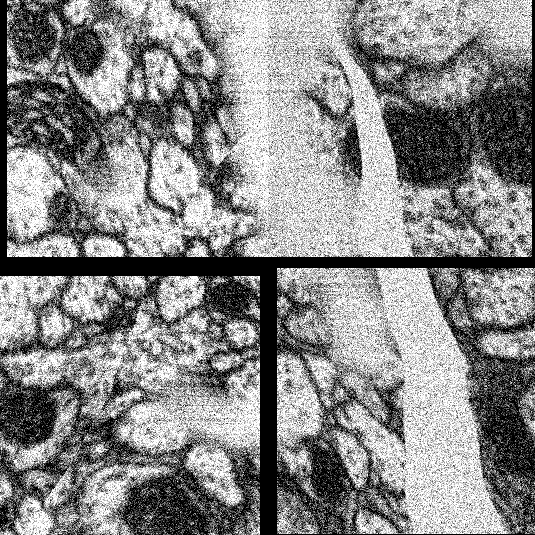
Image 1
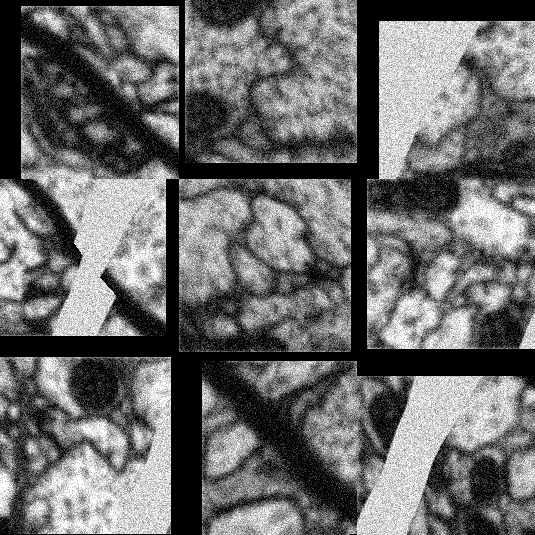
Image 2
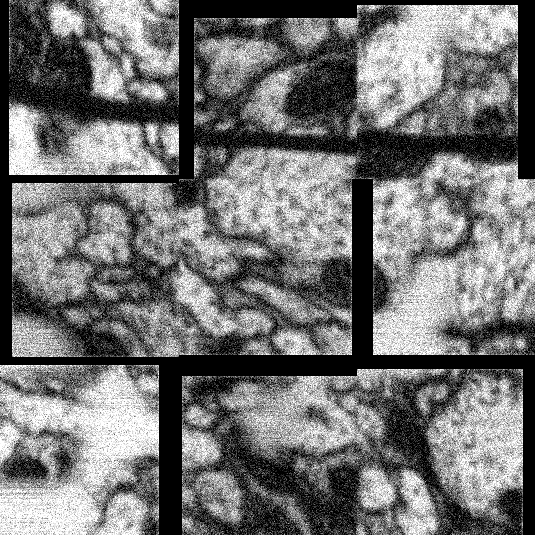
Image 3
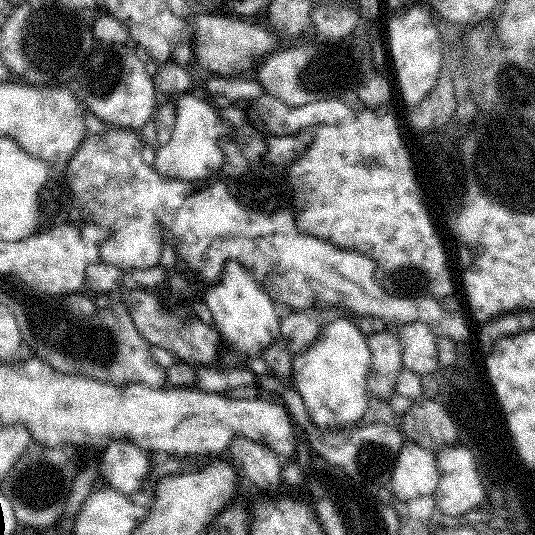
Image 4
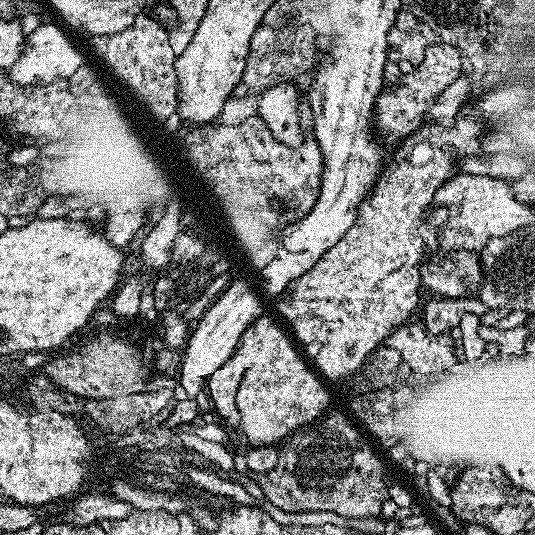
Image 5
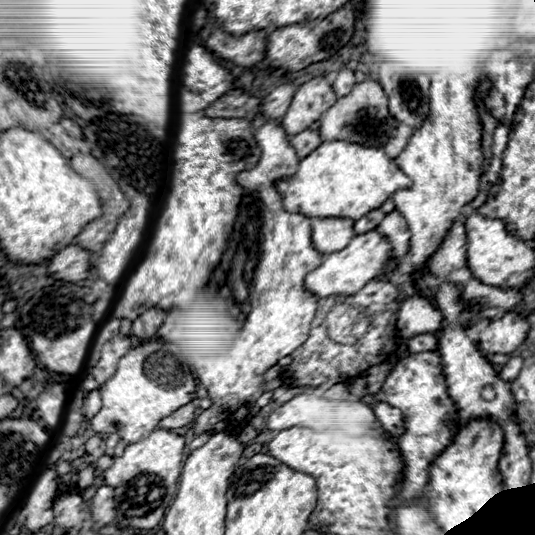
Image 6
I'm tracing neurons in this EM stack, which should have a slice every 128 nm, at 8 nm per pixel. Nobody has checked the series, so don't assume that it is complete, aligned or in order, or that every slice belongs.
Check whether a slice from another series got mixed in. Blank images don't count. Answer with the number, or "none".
5

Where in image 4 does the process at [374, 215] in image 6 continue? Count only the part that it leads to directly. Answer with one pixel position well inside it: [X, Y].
[279, 362]

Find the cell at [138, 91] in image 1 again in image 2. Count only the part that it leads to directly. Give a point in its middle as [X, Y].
[135, 69]

